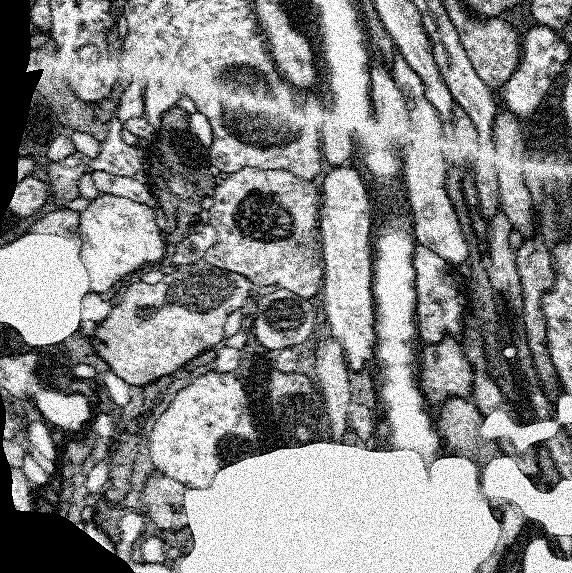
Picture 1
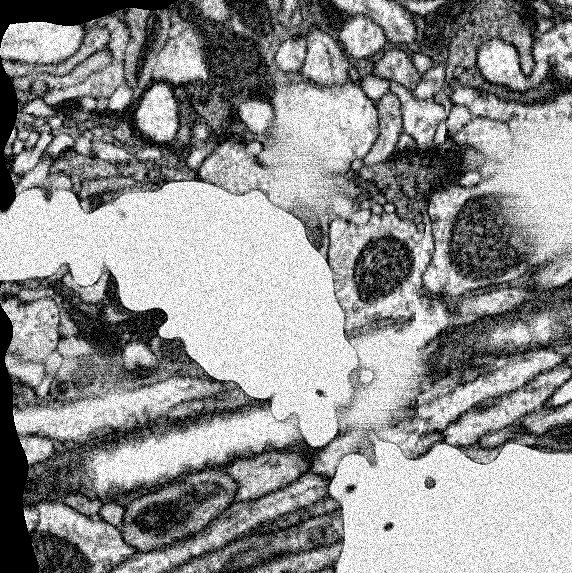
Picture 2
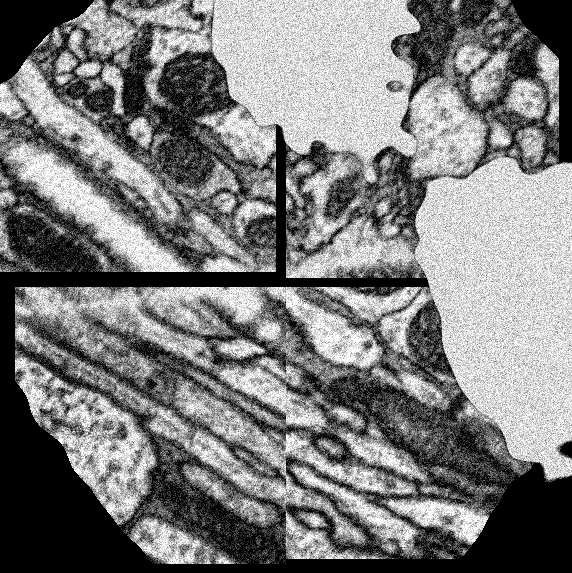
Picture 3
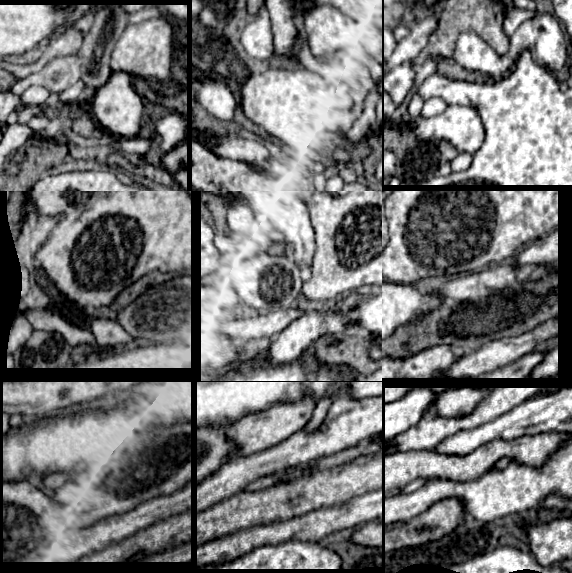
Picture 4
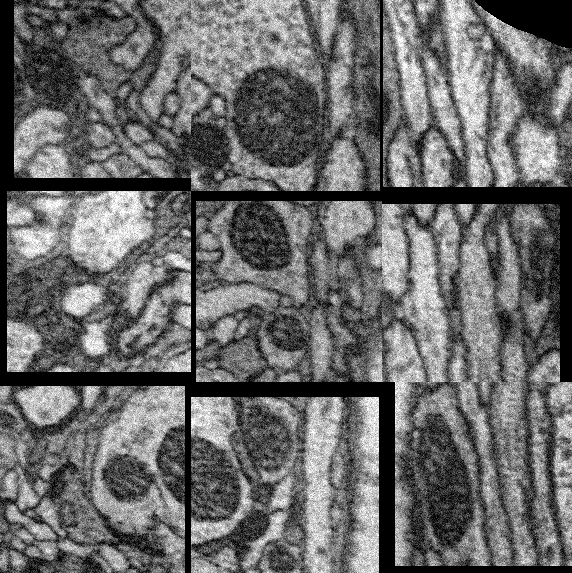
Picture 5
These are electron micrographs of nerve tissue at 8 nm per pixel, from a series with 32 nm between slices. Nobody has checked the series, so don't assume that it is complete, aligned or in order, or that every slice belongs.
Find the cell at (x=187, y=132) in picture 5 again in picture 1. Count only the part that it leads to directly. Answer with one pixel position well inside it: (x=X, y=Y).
(x=161, y=90)

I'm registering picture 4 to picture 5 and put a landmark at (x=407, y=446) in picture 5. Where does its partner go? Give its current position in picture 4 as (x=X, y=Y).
(x=171, y=419)

